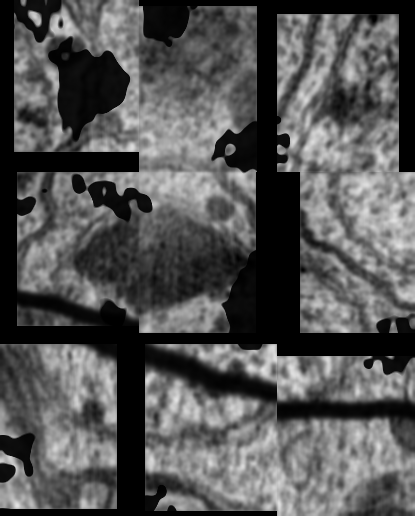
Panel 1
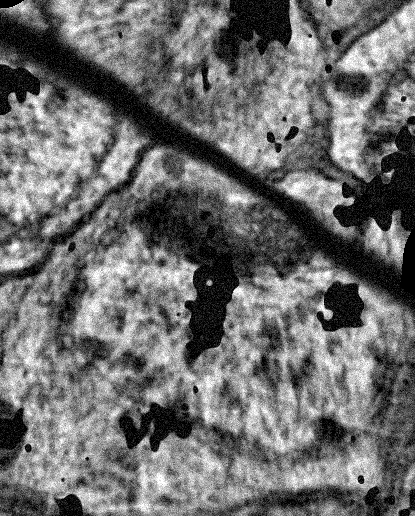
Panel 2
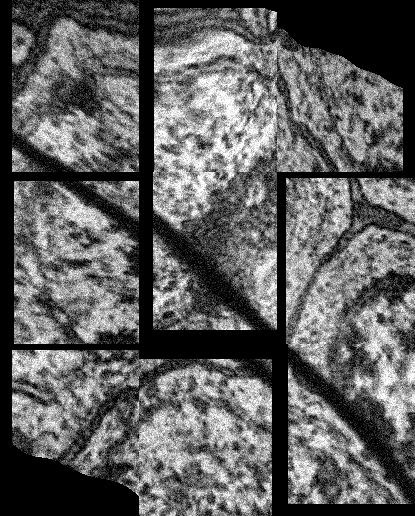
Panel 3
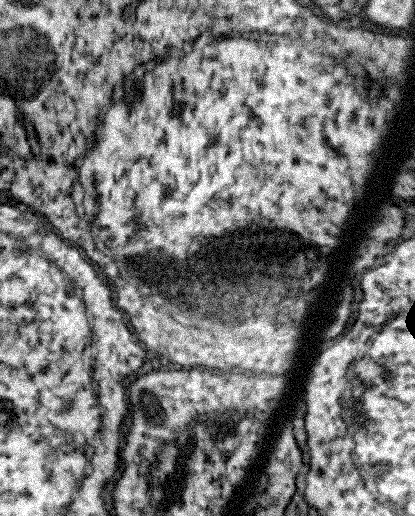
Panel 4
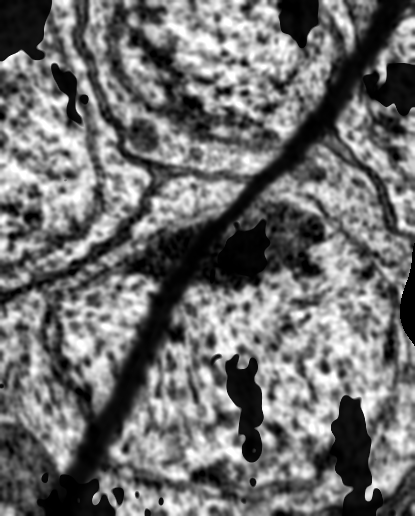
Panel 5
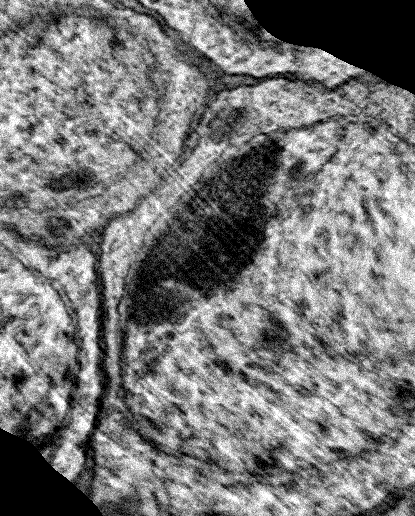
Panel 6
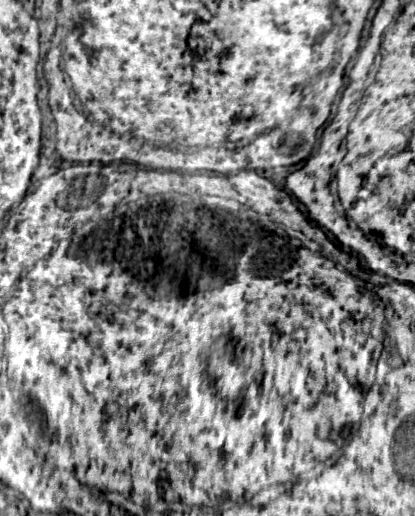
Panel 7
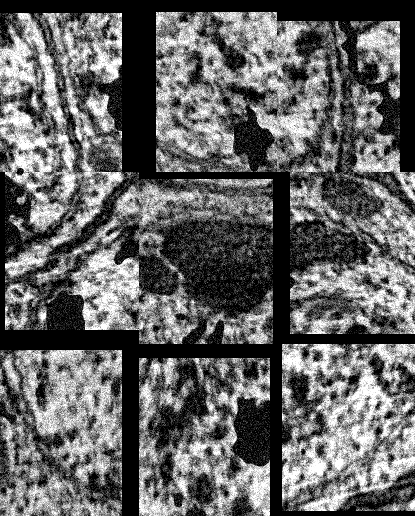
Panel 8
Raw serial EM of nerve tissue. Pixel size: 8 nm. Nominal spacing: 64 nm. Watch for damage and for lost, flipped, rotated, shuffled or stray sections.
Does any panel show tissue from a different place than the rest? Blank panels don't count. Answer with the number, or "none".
none

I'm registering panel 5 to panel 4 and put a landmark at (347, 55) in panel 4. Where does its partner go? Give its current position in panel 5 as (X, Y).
(297, 482)

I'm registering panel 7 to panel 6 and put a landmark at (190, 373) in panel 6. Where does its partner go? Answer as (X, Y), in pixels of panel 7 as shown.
(305, 311)

